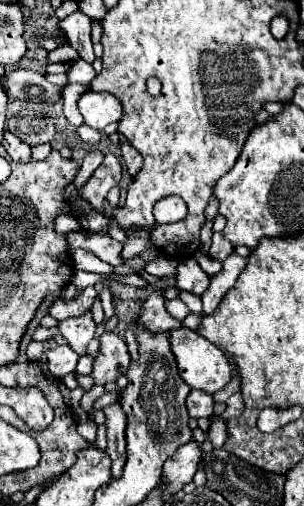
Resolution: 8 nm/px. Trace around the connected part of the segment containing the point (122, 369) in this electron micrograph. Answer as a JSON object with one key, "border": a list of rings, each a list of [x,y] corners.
{"border":[[[103,333],[91,373],[95,385],[117,381],[119,375],[127,373],[127,369],[129,369],[129,351],[125,341],[115,333]]]}

